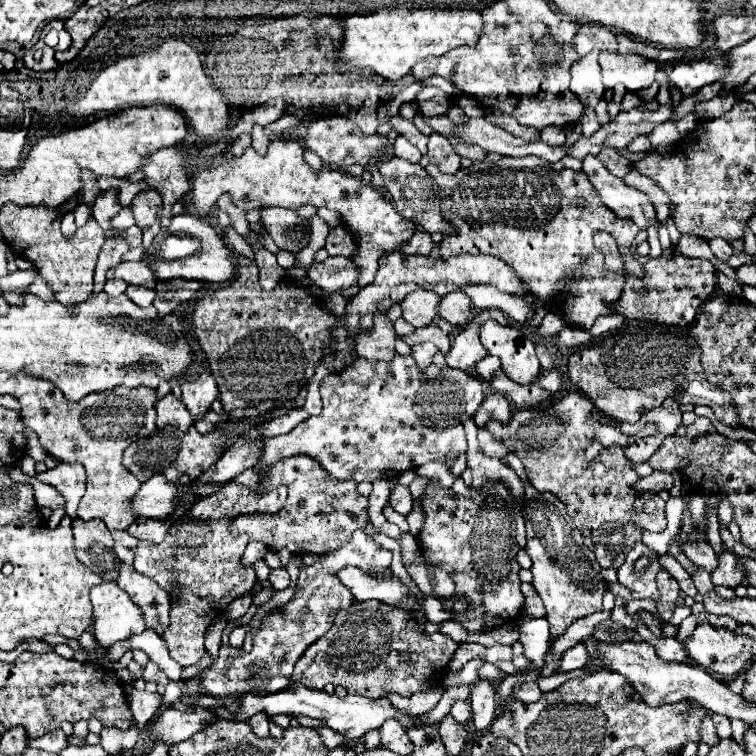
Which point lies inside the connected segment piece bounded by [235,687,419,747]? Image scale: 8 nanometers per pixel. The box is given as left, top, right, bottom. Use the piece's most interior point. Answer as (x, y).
(351, 717)

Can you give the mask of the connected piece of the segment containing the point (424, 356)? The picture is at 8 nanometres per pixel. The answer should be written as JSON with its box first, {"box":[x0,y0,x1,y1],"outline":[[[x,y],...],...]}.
{"box":[413,343,437,371],"outline":[[[419,343],[419,345],[413,345],[413,359],[417,361],[417,367],[423,371],[423,369],[427,369],[429,365],[431,365],[431,359],[433,359],[433,355],[437,353],[437,347],[433,345],[433,343]]]}

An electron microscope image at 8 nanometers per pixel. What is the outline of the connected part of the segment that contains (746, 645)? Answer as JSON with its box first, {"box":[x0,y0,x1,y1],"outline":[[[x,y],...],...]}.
{"box":[683,623,753,675],"outline":[[[709,623],[697,625],[691,639],[683,643],[691,659],[707,671],[719,675],[737,675],[753,659],[753,639],[729,629],[715,629]]]}

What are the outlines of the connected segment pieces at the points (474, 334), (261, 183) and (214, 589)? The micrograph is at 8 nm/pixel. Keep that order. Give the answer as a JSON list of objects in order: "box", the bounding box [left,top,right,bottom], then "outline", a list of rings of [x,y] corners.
[{"box":[447,309,511,371],"outline":[[[489,309],[489,311],[477,313],[477,315],[461,329],[461,333],[455,337],[453,347],[451,347],[451,353],[447,355],[447,365],[449,365],[449,367],[467,371],[469,367],[473,367],[477,361],[481,361],[481,359],[487,355],[485,347],[483,347],[481,341],[479,341],[479,327],[481,327],[481,323],[485,323],[485,321],[489,321],[489,319],[495,319],[495,321],[501,323],[501,325],[511,325],[509,317],[505,317],[505,315],[503,315],[501,311],[497,311],[497,309]]]},{"box":[189,141,417,287],"outline":[[[273,141],[265,157],[259,157],[253,149],[247,149],[245,155],[225,159],[219,167],[201,169],[193,175],[189,207],[197,215],[207,215],[213,211],[215,201],[223,193],[231,193],[233,203],[243,211],[263,207],[299,209],[301,205],[327,207],[337,211],[343,219],[343,225],[351,231],[357,243],[357,253],[351,259],[359,267],[359,287],[365,287],[374,281],[379,269],[379,259],[395,251],[401,243],[409,241],[417,229],[413,221],[397,213],[397,209],[381,191],[377,191],[363,179],[351,177],[337,169],[329,169],[327,165],[323,165],[319,173],[311,169],[303,159],[301,145],[297,141]]]},{"box":[135,517,257,667],"outline":[[[233,517],[207,519],[207,521],[191,521],[183,523],[177,519],[171,525],[171,533],[163,539],[163,543],[139,543],[135,551],[135,569],[147,577],[151,577],[159,587],[169,589],[171,583],[179,585],[179,591],[173,599],[171,607],[171,623],[167,631],[161,635],[169,647],[169,655],[183,667],[197,665],[205,655],[203,635],[207,627],[223,615],[225,607],[253,589],[257,583],[255,569],[241,567],[241,555],[247,547],[247,535],[233,537],[229,533],[229,523]]]}]

